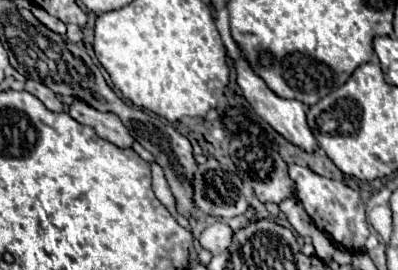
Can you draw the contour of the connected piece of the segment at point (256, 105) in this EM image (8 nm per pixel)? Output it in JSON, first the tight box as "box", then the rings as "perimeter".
{"box":[234,55,316,151],"perimeter":[[[240,55],[238,59],[234,59],[234,67],[236,67],[236,81],[242,89],[242,95],[246,97],[246,101],[252,105],[252,109],[274,129],[278,131],[284,139],[288,139],[290,143],[306,149],[306,151],[314,151],[316,149],[316,139],[312,137],[312,131],[306,123],[306,113],[304,113],[304,105],[300,101],[290,101],[290,99],[282,99],[278,97],[266,83],[262,77],[258,77],[252,67],[248,65],[246,57]]]}

